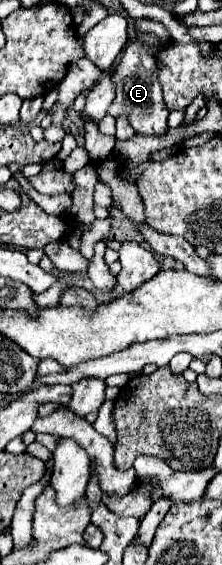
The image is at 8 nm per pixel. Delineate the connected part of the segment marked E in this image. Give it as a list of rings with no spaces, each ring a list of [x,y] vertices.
[[[133,38],[125,46],[121,64],[115,70],[115,84],[117,84],[117,96],[115,102],[107,108],[109,114],[111,116],[129,114],[131,126],[135,128],[137,134],[165,134],[169,110],[163,106],[161,86],[155,78],[155,54],[151,48],[145,46],[143,40]]]

